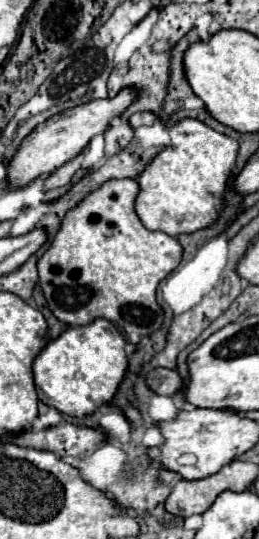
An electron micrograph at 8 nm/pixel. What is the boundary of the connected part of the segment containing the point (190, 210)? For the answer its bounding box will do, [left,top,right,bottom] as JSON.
[136,118,238,238]

